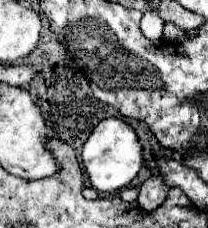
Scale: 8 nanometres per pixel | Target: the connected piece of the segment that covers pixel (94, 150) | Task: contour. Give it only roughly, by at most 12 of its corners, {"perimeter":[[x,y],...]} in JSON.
{"perimeter":[[106,118],[84,142],[90,186],[112,196],[144,162],[126,120]]}

